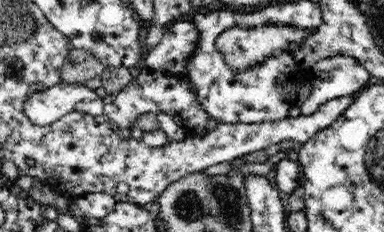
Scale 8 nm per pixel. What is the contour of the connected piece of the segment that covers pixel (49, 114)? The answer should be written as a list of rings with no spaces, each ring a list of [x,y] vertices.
[[[61,82],[45,91],[29,92],[23,102],[23,113],[35,125],[47,126],[58,123],[69,112],[79,111],[99,117],[103,115],[103,99],[95,90],[84,84]]]

